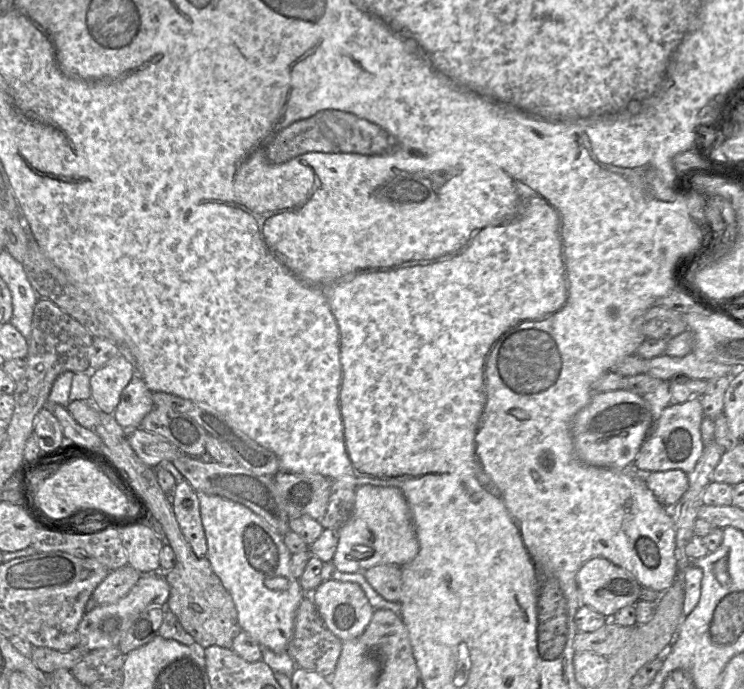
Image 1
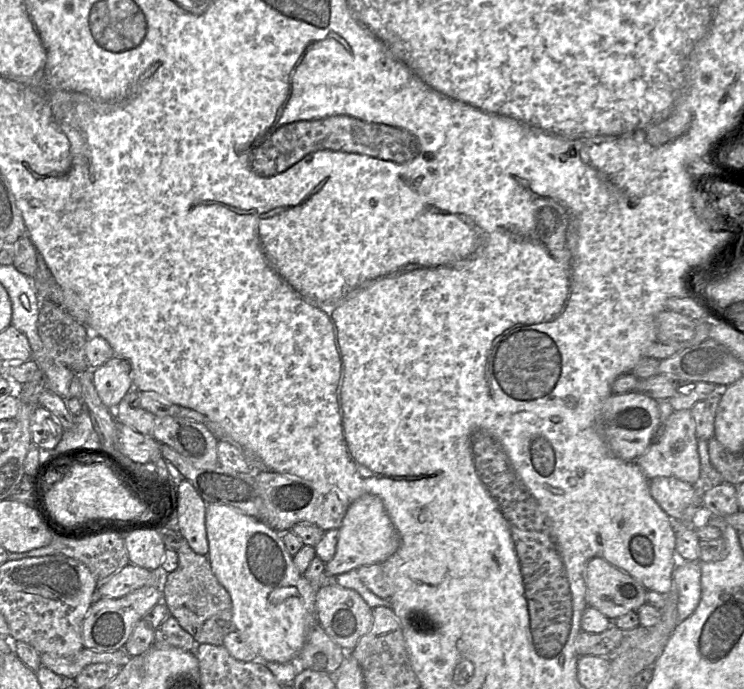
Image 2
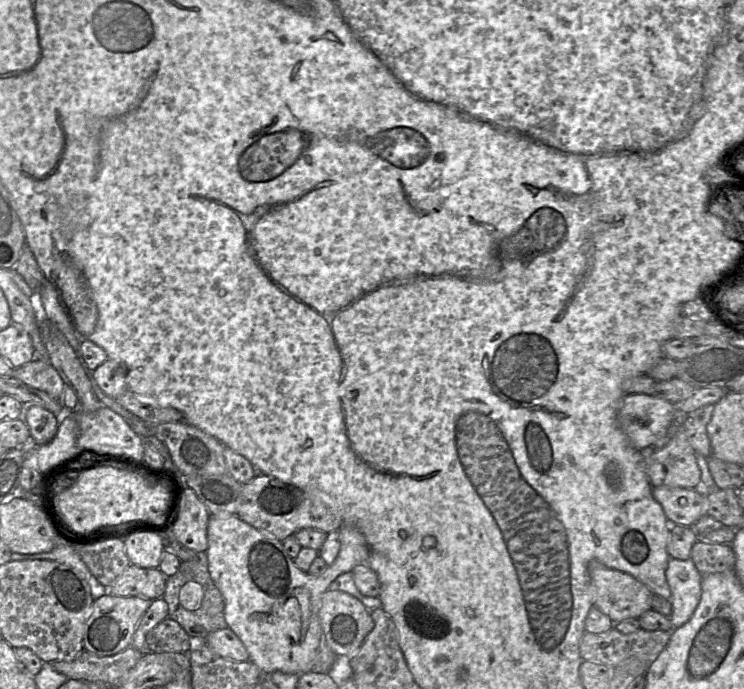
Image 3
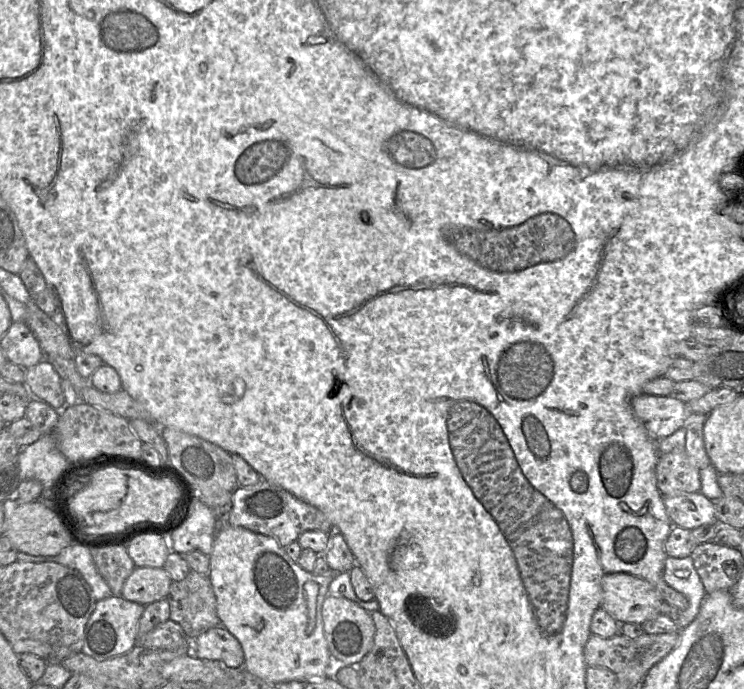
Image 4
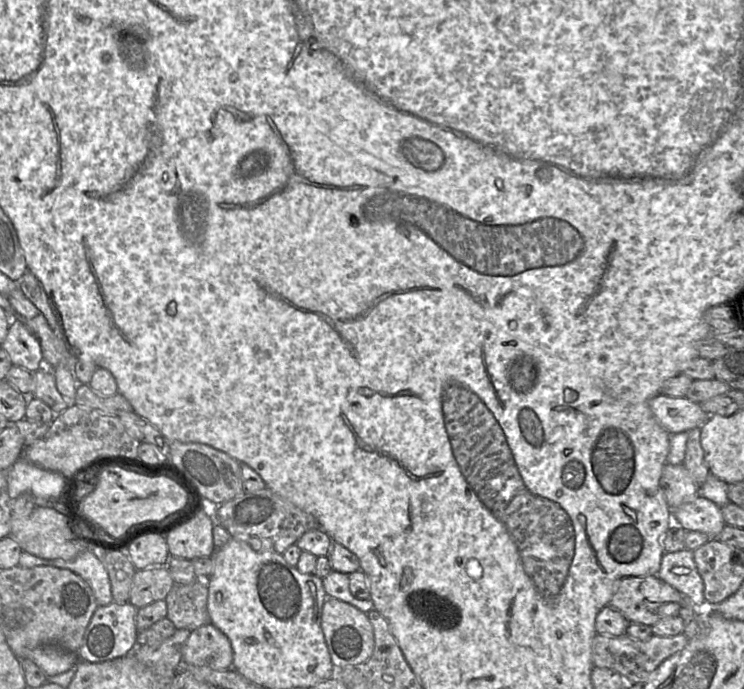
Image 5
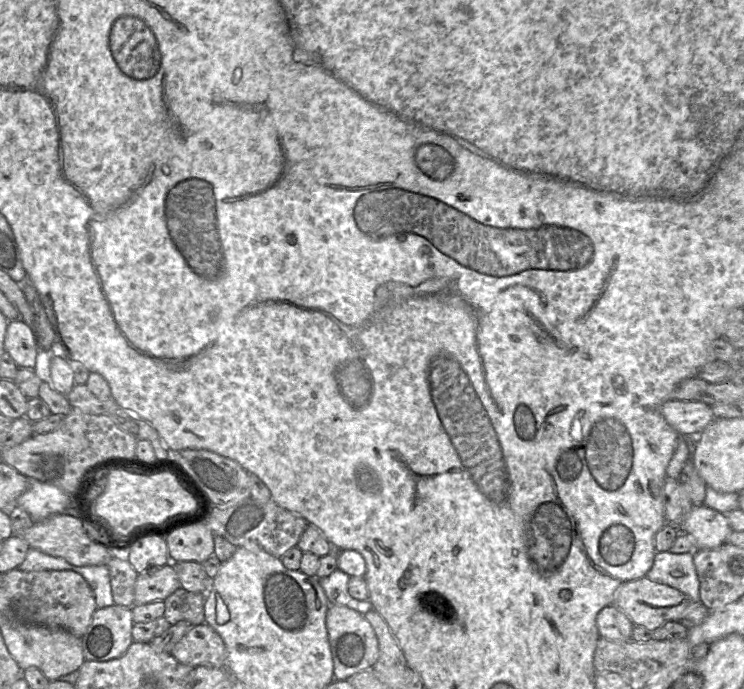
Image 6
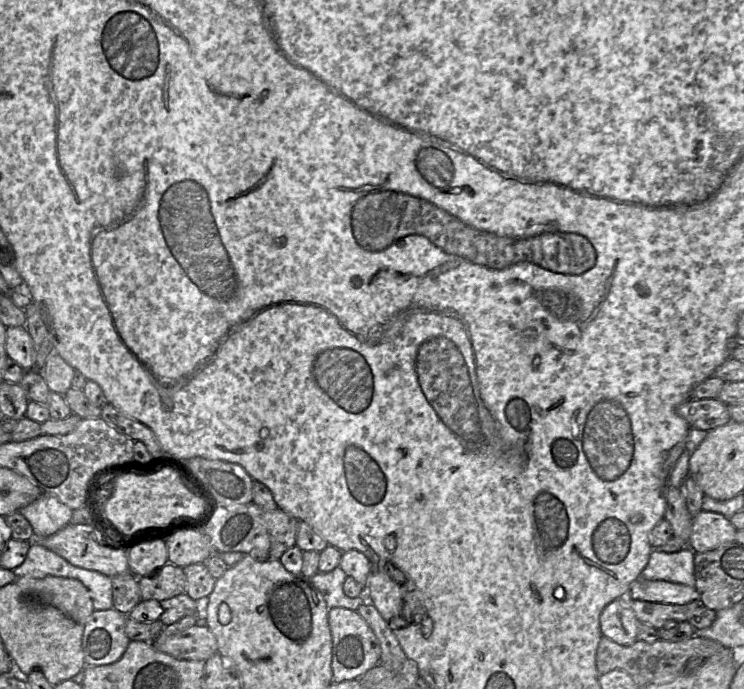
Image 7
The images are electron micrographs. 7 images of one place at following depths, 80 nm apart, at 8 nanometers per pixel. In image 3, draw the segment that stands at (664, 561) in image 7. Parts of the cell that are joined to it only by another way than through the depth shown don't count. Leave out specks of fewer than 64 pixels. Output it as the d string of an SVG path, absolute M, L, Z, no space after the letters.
M670 558L666 569L666 580L671 590L670 620L673 628L685 624L695 612L702 594L702 576L691 558Z

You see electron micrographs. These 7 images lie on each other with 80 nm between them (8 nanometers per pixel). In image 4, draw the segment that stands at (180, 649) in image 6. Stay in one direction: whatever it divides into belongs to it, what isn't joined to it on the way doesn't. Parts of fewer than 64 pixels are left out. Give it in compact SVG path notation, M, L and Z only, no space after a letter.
M221 625L190 640L192 655L198 659L218 661L228 668L241 668L244 665L244 653L240 643Z

